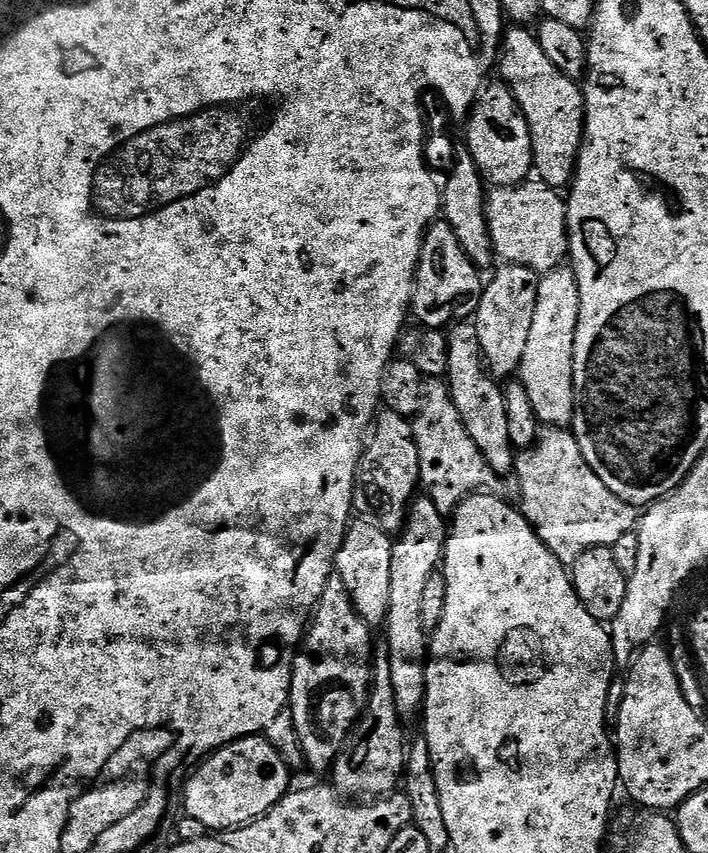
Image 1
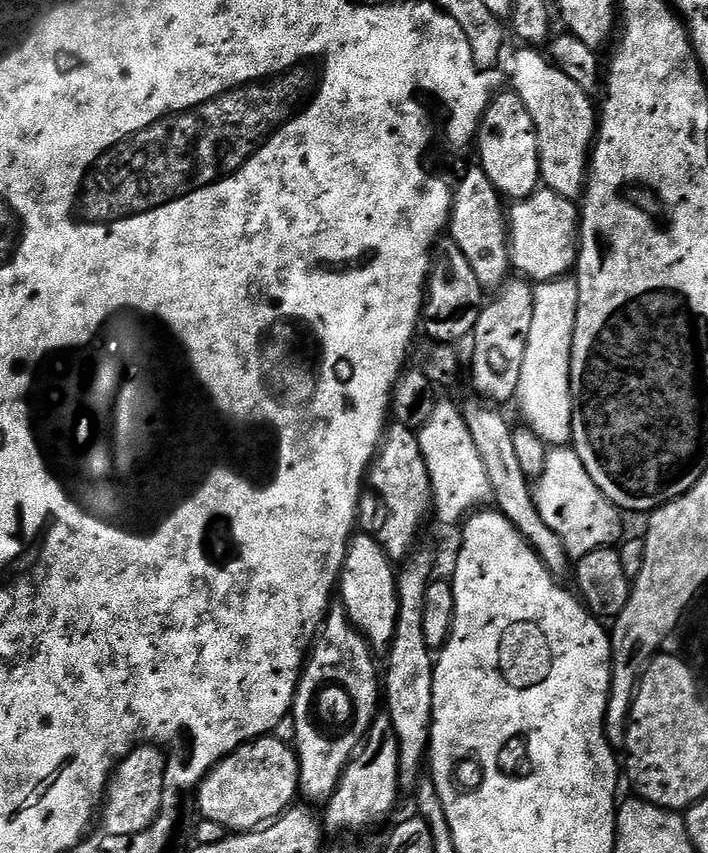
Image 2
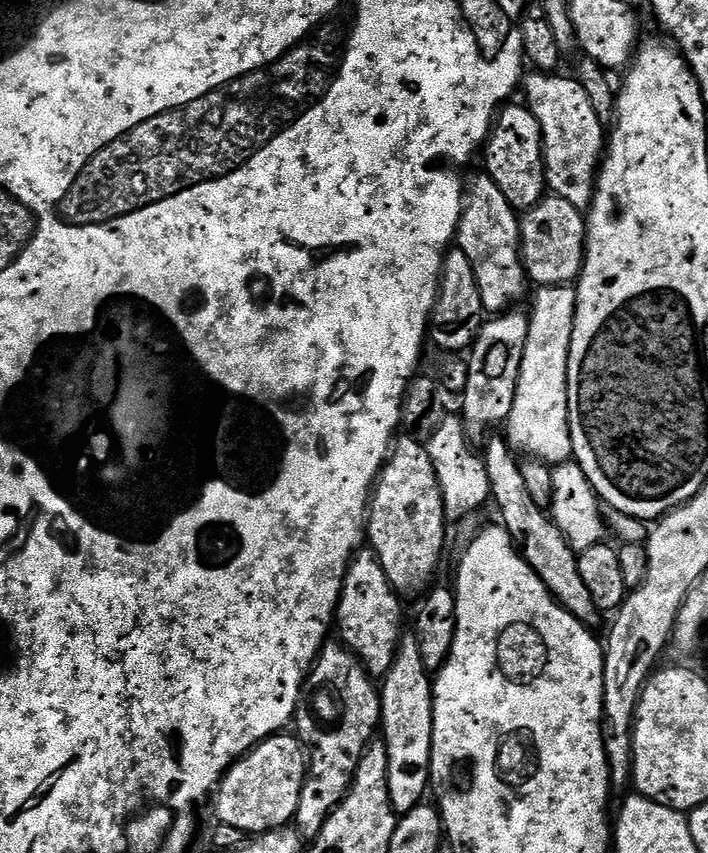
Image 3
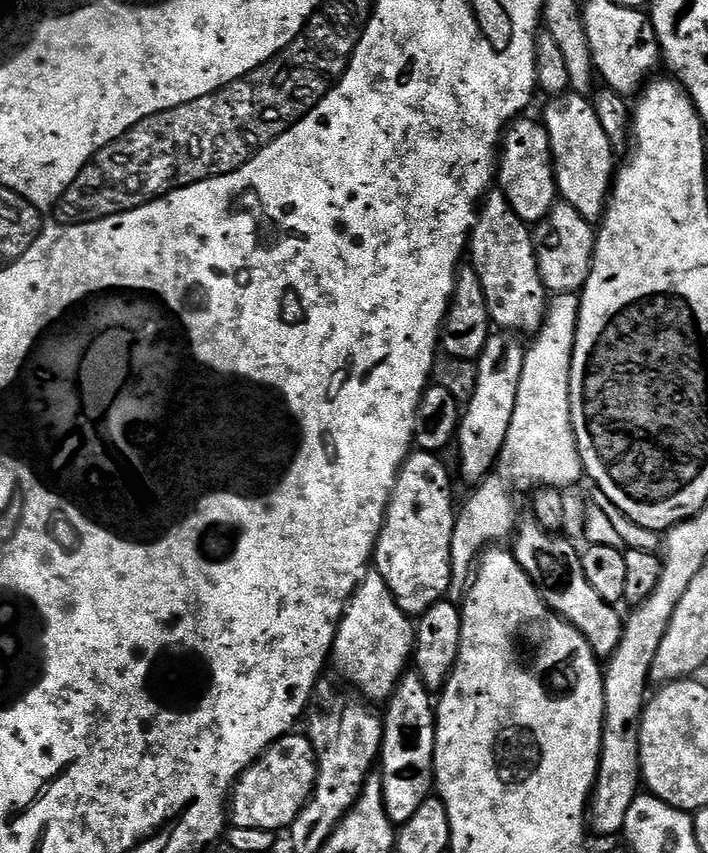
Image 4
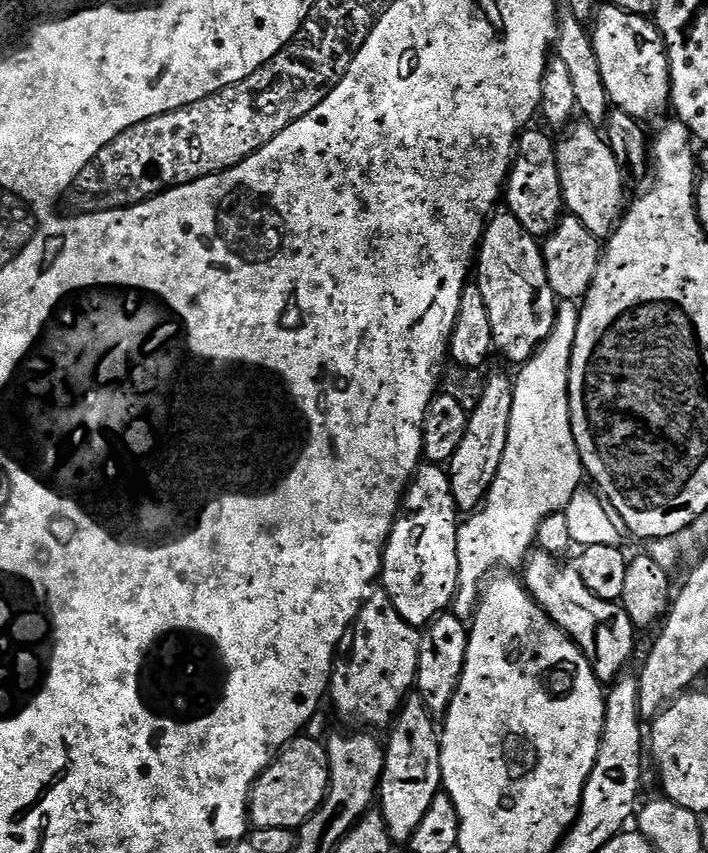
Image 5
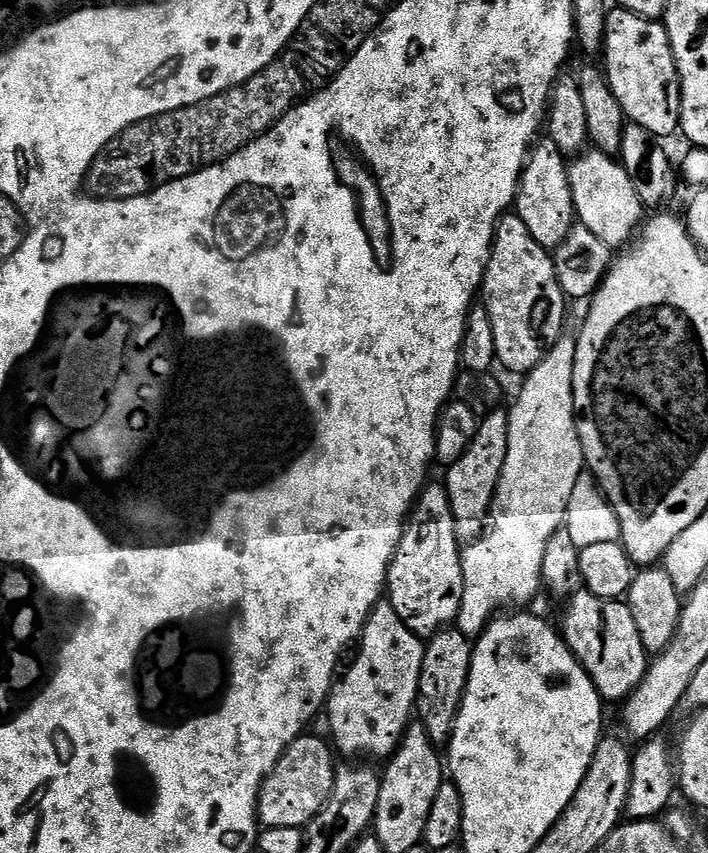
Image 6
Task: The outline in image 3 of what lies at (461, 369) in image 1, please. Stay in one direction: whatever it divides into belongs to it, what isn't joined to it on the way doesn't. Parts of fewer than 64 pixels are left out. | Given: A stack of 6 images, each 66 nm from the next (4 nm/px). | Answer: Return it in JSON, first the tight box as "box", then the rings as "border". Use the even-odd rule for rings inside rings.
{"box":[482,438,598,625],"border":[[[504,438],[491,440],[483,445],[482,459],[491,488],[491,503],[496,503],[500,511],[499,523],[507,528],[524,561],[531,566],[534,574],[538,574],[538,578],[542,578],[553,598],[583,624],[595,625],[598,609],[594,606],[594,598],[590,598],[590,590],[586,590],[586,582],[582,582],[577,553],[572,551],[570,542],[566,542],[562,530],[558,530],[551,515],[539,508],[534,498],[530,498],[530,493],[526,491],[526,478],[522,478],[521,461],[512,445]]]}

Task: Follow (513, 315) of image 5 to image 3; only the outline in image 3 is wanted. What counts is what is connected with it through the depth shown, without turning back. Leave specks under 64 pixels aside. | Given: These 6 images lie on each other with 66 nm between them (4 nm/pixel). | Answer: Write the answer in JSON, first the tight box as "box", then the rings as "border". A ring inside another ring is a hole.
{"box":[455,170,530,314],"border":[[[480,170],[472,181],[467,181],[464,213],[460,215],[455,243],[459,251],[470,258],[474,278],[478,278],[478,290],[482,293],[485,313],[503,314],[515,309],[519,305],[516,303],[530,289],[524,260],[520,257],[520,222],[517,209],[506,202],[506,194],[498,190],[498,182],[494,182],[487,171]]]}

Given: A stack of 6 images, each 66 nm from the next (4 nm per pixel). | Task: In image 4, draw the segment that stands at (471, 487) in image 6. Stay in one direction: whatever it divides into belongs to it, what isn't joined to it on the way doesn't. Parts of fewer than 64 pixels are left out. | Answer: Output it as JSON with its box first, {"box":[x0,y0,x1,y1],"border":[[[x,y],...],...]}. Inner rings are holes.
{"box":[455,334,526,482],"border":[[[512,334],[489,336],[479,360],[475,361],[474,394],[466,401],[466,411],[461,415],[460,431],[455,438],[455,443],[460,444],[460,470],[468,480],[480,482],[493,475],[504,448],[510,418],[514,418],[514,406],[518,402],[518,382],[522,378],[526,351],[525,345],[516,340],[519,339]]]}

